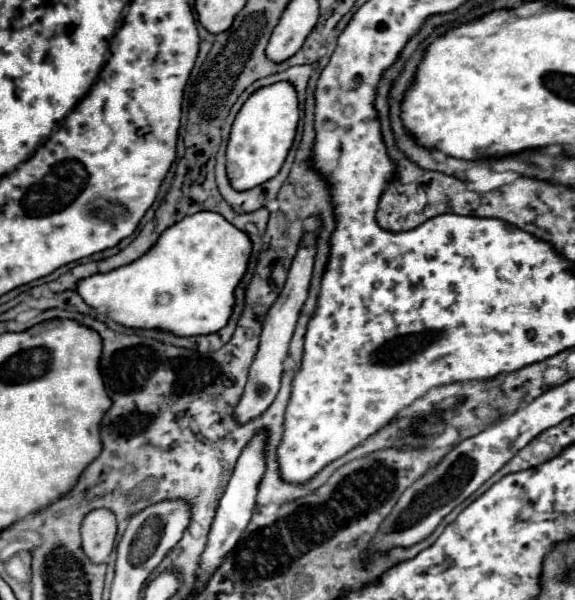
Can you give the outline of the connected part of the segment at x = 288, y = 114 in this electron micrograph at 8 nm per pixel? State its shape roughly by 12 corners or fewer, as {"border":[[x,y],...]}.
{"border":[[289,82],[249,96],[225,152],[235,190],[281,170],[299,122]]}

